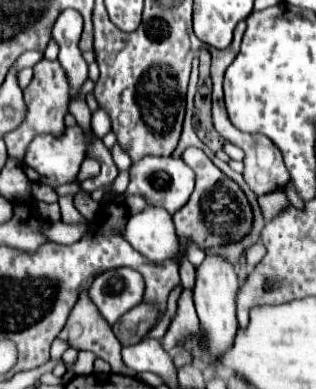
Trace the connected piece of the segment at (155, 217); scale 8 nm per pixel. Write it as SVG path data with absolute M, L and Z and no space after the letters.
M146 207L142 213L136 213L136 215L130 215L124 229L122 229L122 237L138 251L142 253L146 259L154 261L154 263L160 263L160 261L166 261L166 259L176 259L178 265L180 265L180 277L182 277L182 287L194 287L194 267L192 263L182 255L180 251L180 241L178 241L178 235L176 235L176 229L174 229L174 223L172 223L172 215L168 211L162 211L160 207Z

